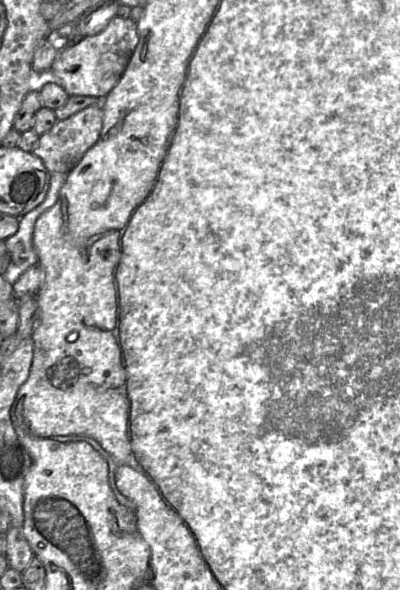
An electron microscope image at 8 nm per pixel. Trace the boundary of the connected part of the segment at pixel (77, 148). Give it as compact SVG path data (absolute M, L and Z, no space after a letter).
M92 105L64 120L57 120L50 130L40 135L32 153L42 160L49 173L68 173L97 142L102 128L102 119L102 106Z

